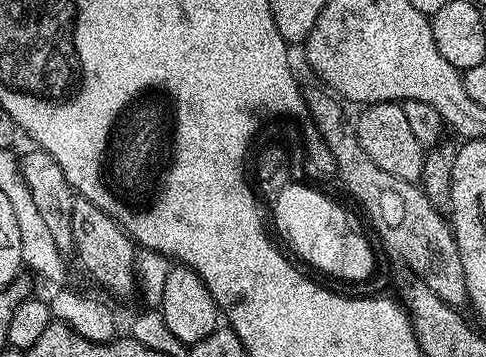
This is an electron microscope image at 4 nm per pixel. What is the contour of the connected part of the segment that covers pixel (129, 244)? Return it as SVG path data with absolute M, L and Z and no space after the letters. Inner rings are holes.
M77 197L71 211L71 231L73 232L73 249L81 260L81 265L102 285L110 289L117 297L125 297L135 289L135 262L139 253L135 242L125 230L118 225L95 203Z

